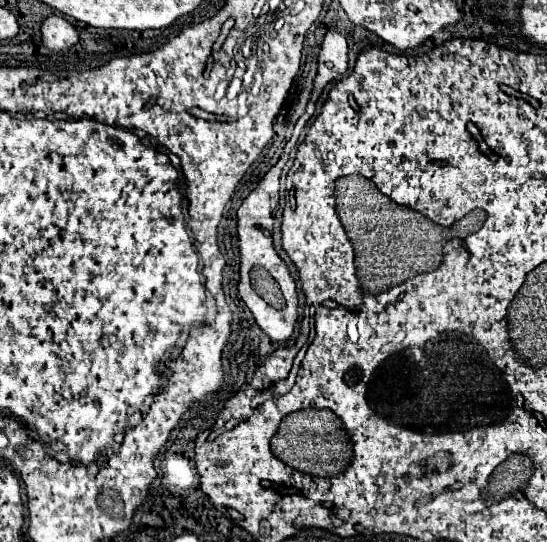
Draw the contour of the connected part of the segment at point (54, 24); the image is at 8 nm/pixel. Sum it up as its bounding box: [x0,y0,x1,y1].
[42,16,78,52]

